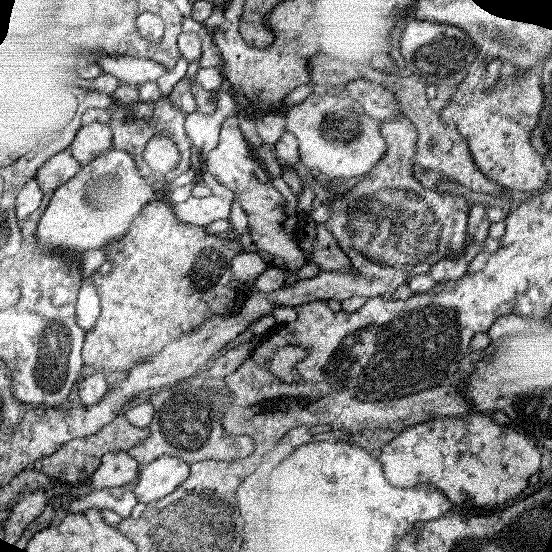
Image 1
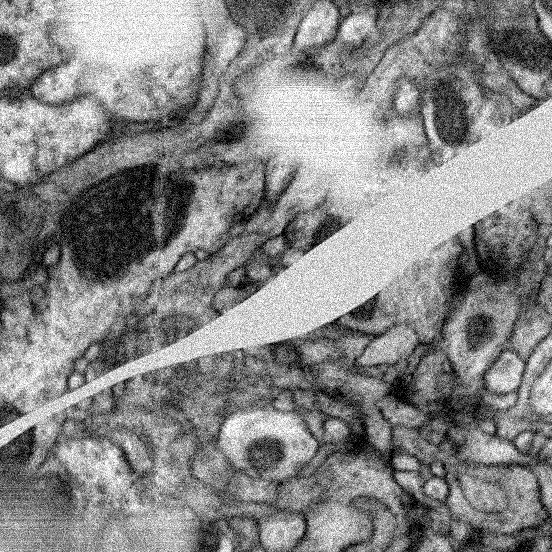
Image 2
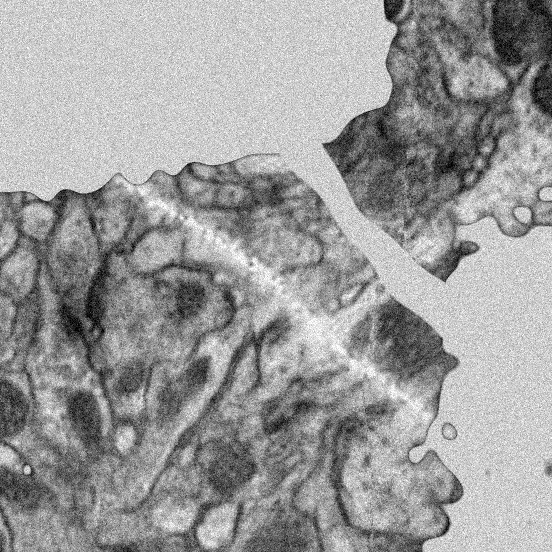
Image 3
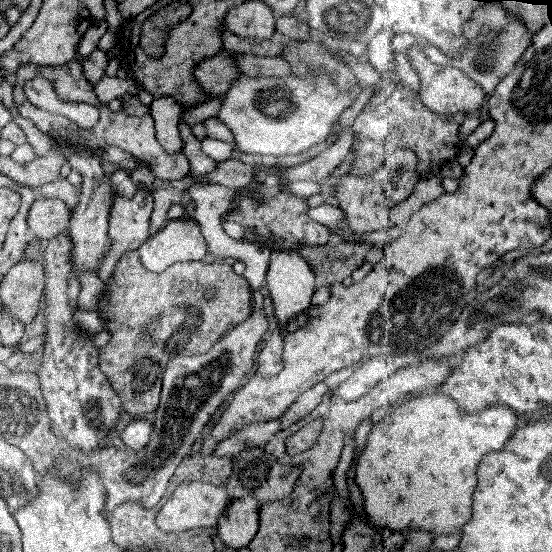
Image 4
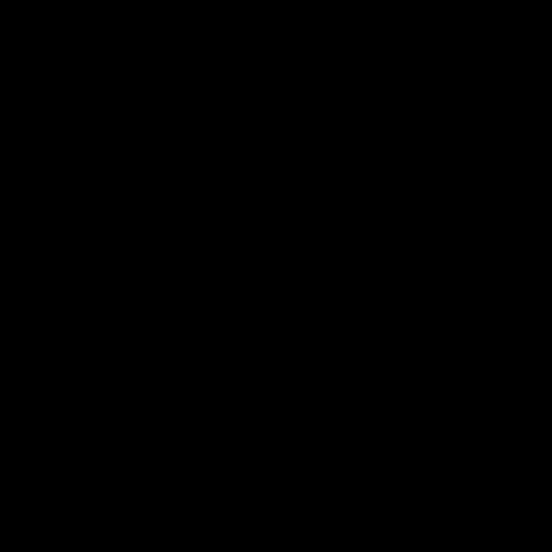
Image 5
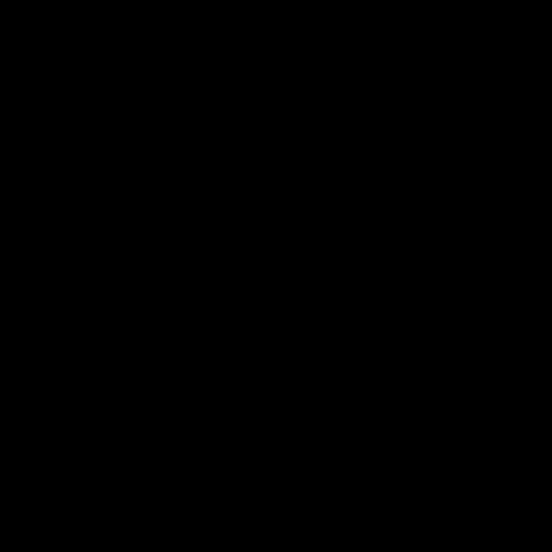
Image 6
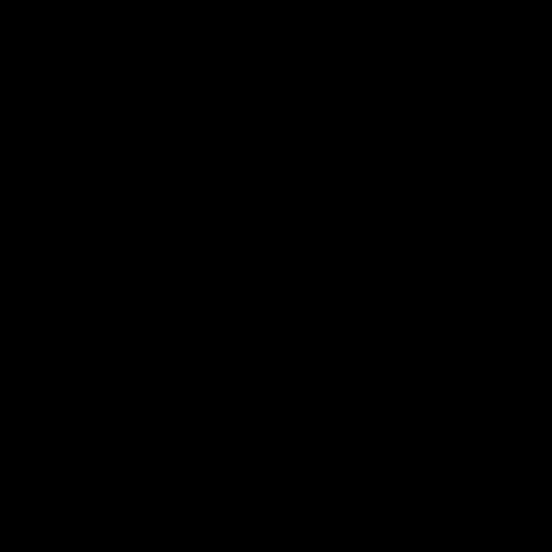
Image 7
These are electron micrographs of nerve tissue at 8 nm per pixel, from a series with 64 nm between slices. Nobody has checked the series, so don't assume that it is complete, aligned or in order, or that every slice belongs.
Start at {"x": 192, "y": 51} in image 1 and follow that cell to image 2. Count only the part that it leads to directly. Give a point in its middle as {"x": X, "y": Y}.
{"x": 437, "y": 487}

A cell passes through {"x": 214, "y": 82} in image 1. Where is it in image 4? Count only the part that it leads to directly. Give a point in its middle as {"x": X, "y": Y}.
{"x": 133, "y": 108}

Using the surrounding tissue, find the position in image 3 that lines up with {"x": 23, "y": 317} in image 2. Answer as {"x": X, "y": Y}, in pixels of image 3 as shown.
{"x": 540, "y": 206}

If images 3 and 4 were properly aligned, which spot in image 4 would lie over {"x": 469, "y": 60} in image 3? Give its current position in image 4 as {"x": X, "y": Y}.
{"x": 443, "y": 72}

